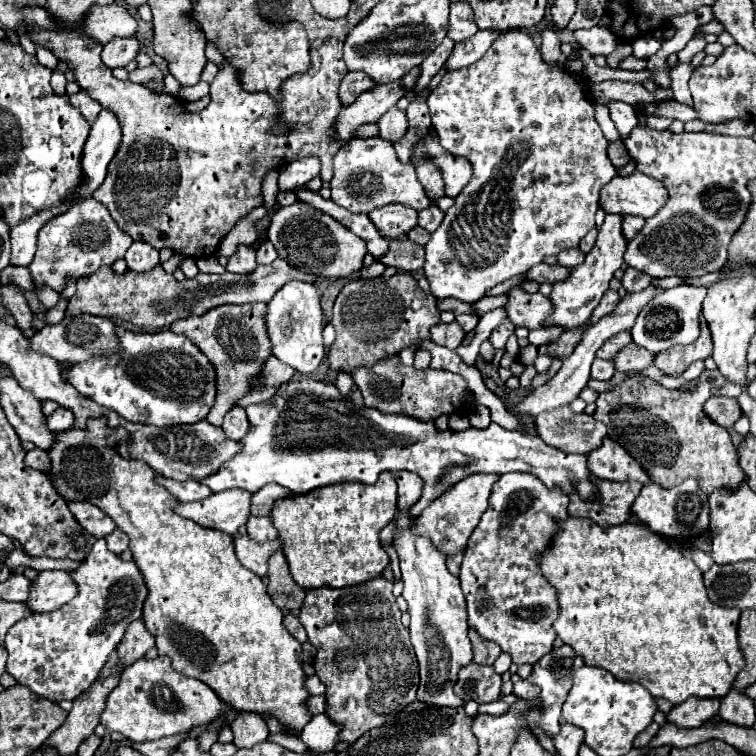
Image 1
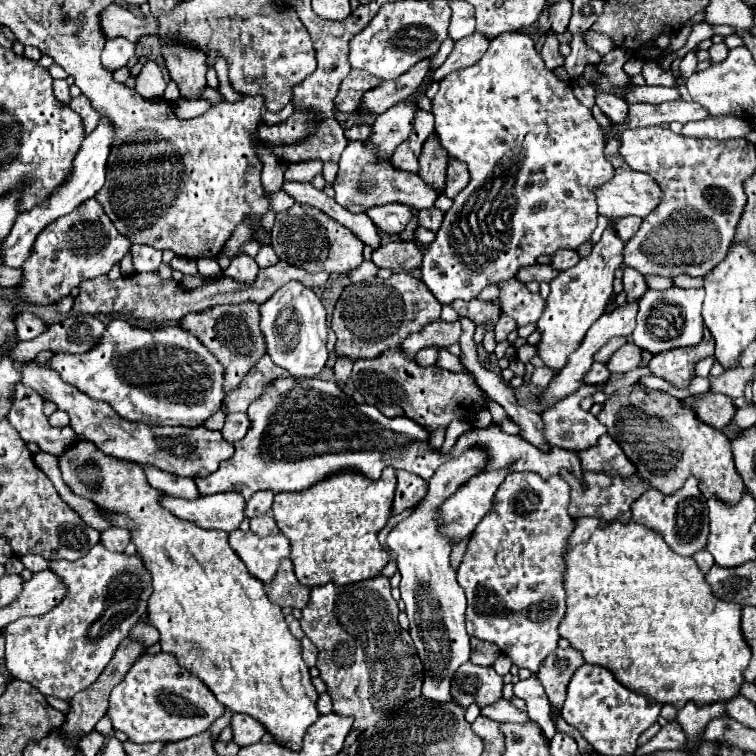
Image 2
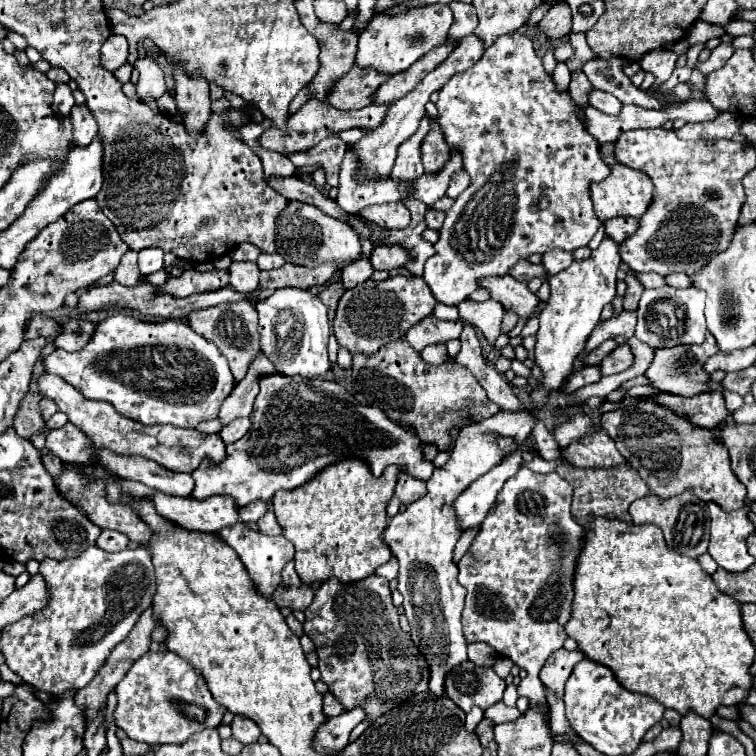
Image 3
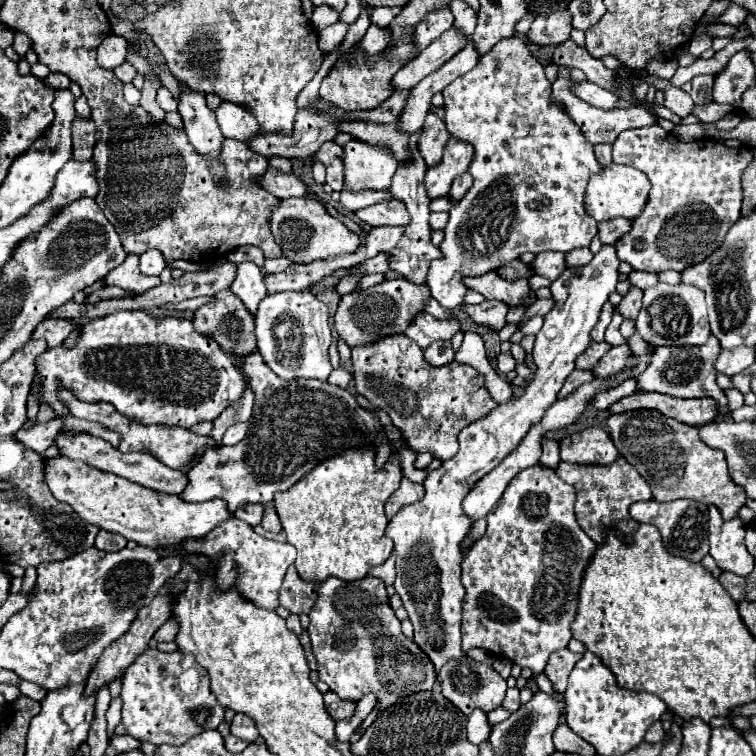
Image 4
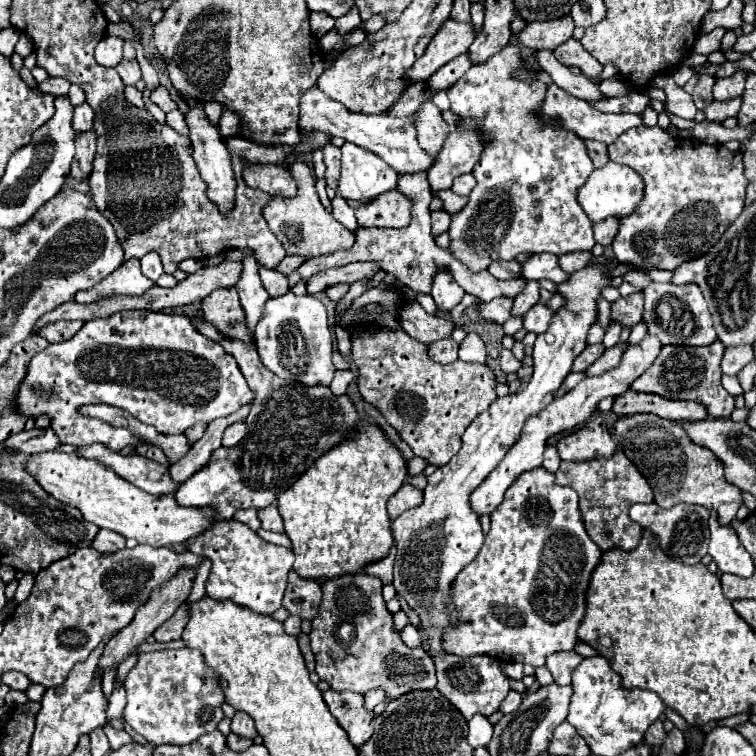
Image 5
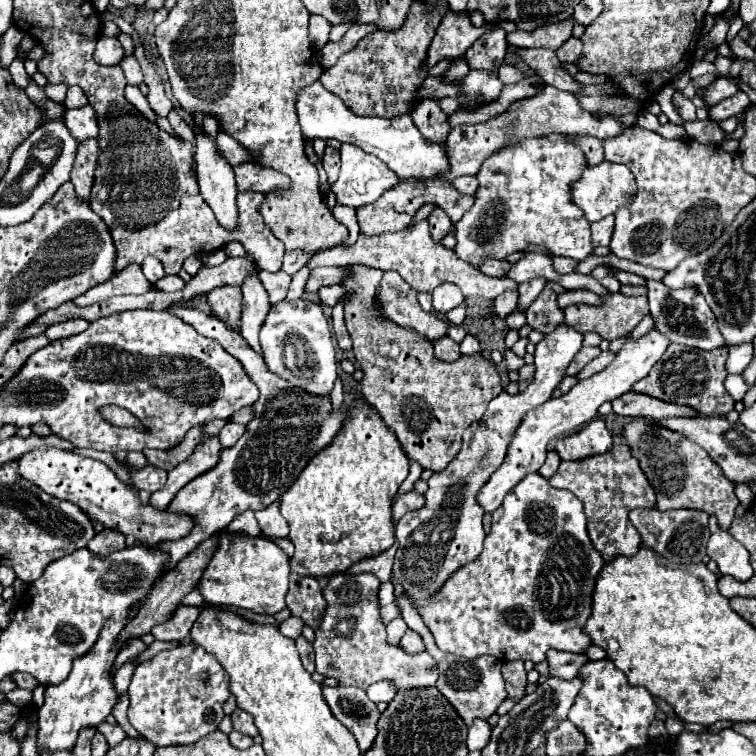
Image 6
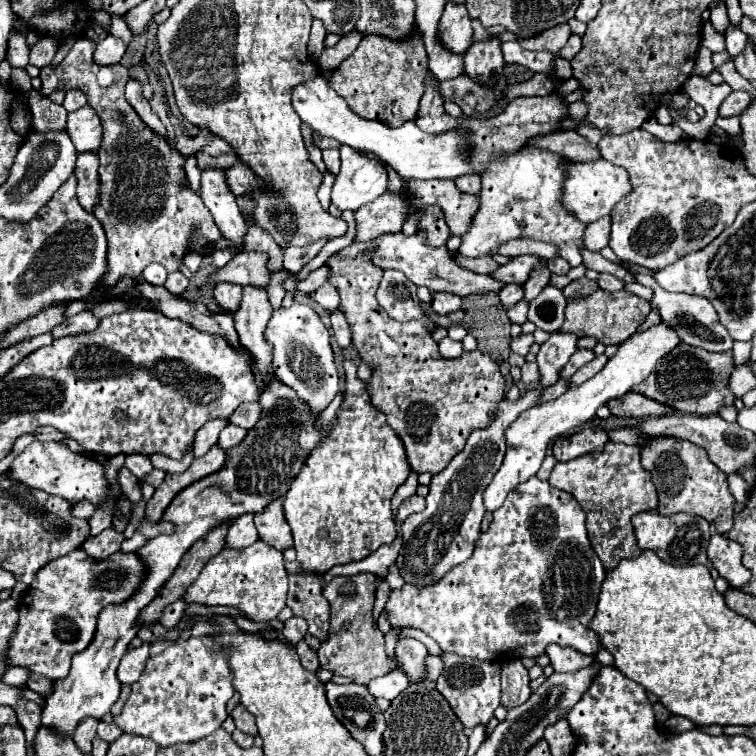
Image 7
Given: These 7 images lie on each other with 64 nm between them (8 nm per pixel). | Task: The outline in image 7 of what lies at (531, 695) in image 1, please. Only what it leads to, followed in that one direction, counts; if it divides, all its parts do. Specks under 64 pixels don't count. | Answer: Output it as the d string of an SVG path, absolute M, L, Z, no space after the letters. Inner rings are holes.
M532 476L506 496L504 504L494 512L490 528L480 534L472 556L464 564L458 564L458 568L452 568L444 578L430 586L406 582L400 590L390 592L384 606L390 626L424 630L444 652L476 660L506 660L518 656L538 658L552 642L594 656L602 644L590 630L590 622L596 614L606 570L588 544L584 520L586 516L572 494L556 490L548 482Z

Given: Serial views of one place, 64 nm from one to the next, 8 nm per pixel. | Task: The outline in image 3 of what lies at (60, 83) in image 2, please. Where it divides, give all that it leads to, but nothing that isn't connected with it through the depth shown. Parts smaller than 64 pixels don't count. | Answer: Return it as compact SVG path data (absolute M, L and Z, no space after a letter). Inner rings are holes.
M58 84L56 92L54 92L54 102L52 108L58 116L70 116L70 110L74 106L74 96L72 90L68 88L68 84Z

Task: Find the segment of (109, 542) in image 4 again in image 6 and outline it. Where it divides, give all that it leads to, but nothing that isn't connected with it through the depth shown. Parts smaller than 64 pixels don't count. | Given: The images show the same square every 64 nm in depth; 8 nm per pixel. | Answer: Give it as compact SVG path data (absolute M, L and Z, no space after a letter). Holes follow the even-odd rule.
M104 528L100 534L96 534L88 544L86 548L90 552L96 552L98 556L108 556L120 548L124 548L126 542L124 542L124 534L122 532L112 532L112 528Z

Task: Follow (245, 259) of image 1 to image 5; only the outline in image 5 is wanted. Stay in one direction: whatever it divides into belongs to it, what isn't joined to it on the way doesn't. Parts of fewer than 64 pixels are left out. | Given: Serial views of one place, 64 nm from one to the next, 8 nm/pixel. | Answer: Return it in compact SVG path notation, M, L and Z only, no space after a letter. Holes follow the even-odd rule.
M246 256L242 260L242 264L244 264L244 272L242 272L242 278L236 284L236 290L240 294L242 308L244 308L244 314L246 314L246 328L250 332L252 340L254 340L254 328L256 328L256 324L262 316L264 304L270 296L264 290L262 280L258 276L258 262L252 256Z

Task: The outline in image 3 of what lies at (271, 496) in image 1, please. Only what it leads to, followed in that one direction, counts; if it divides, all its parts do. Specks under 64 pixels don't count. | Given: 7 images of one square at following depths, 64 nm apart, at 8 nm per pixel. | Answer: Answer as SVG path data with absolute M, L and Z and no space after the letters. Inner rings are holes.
M256 500L256 502L240 508L238 510L240 512L240 520L242 522L256 522L256 520L260 520L260 516L264 516L264 512L266 512L266 506L268 506L266 502Z

